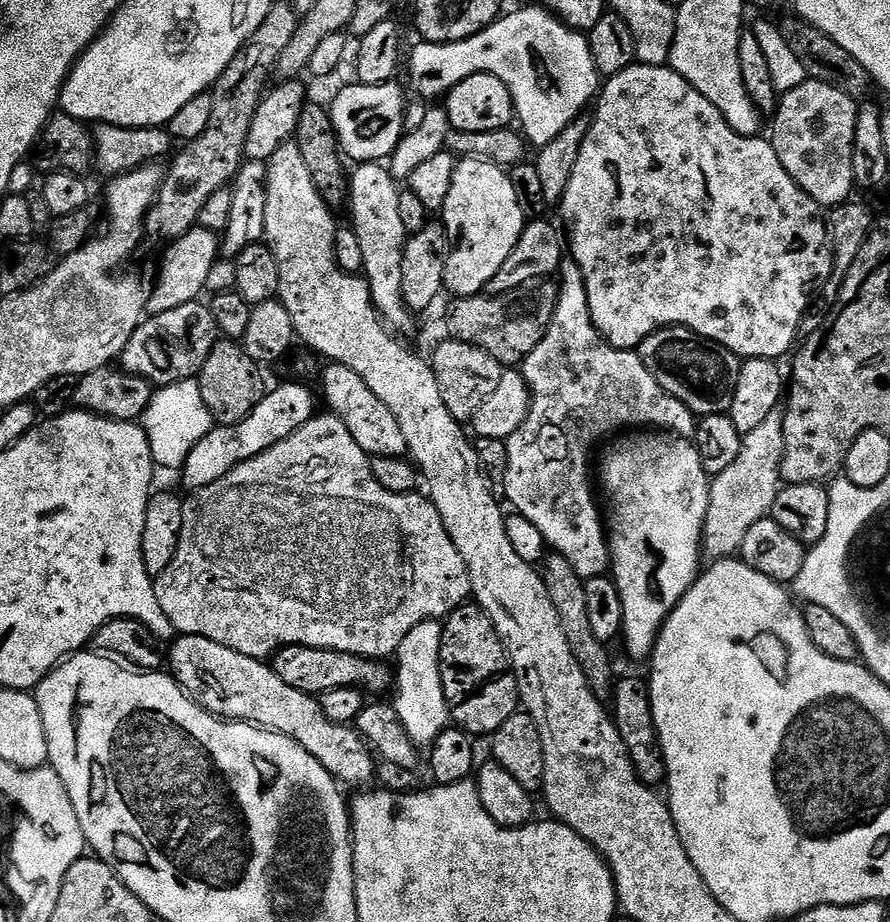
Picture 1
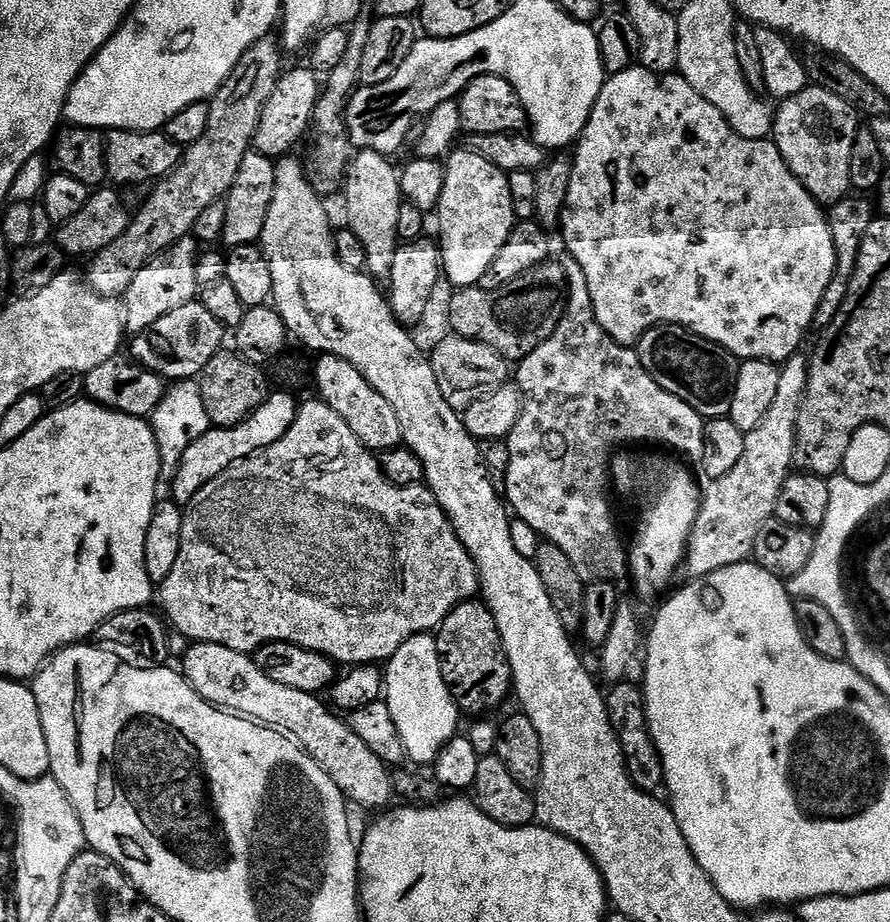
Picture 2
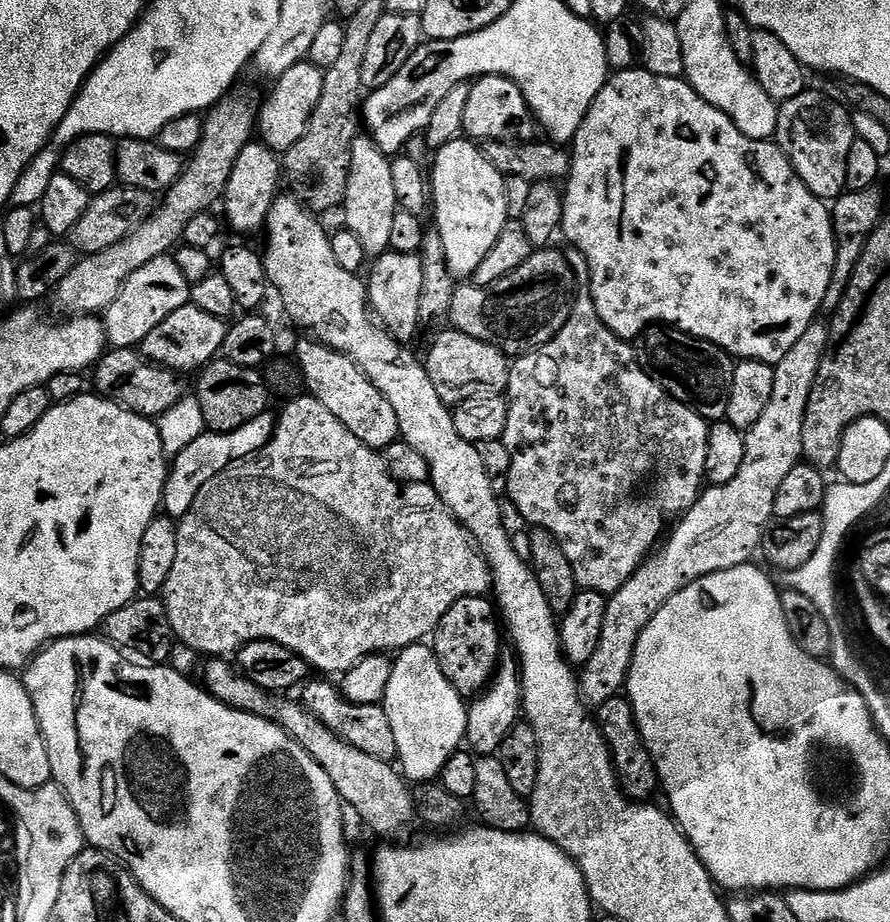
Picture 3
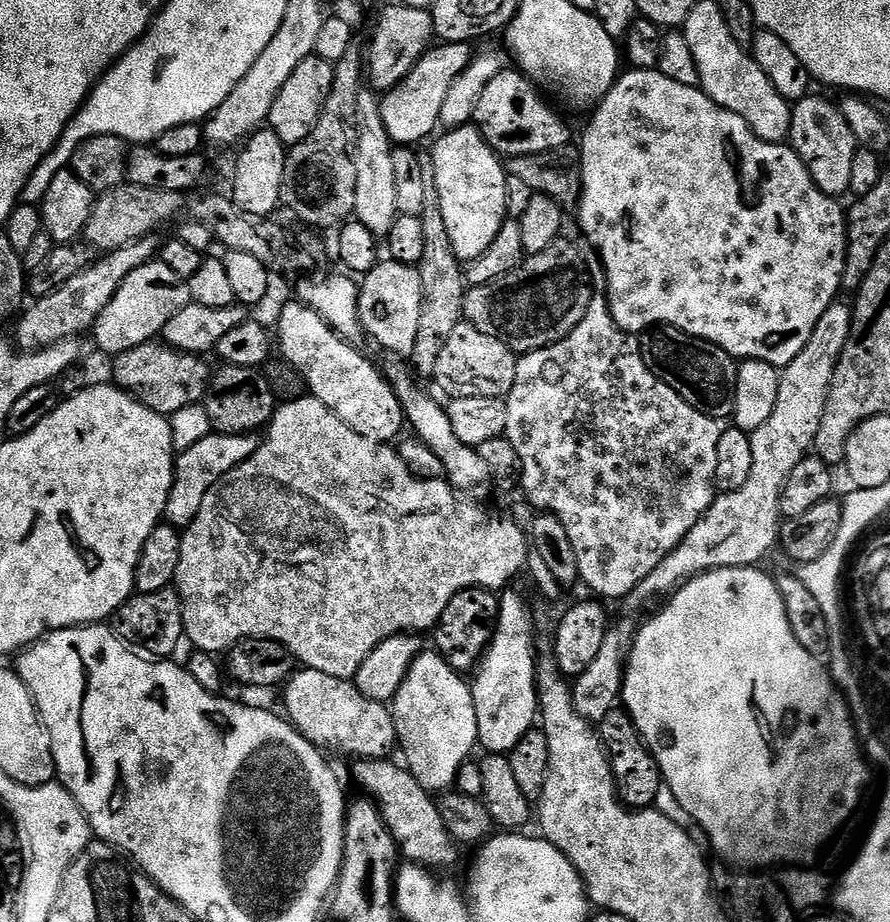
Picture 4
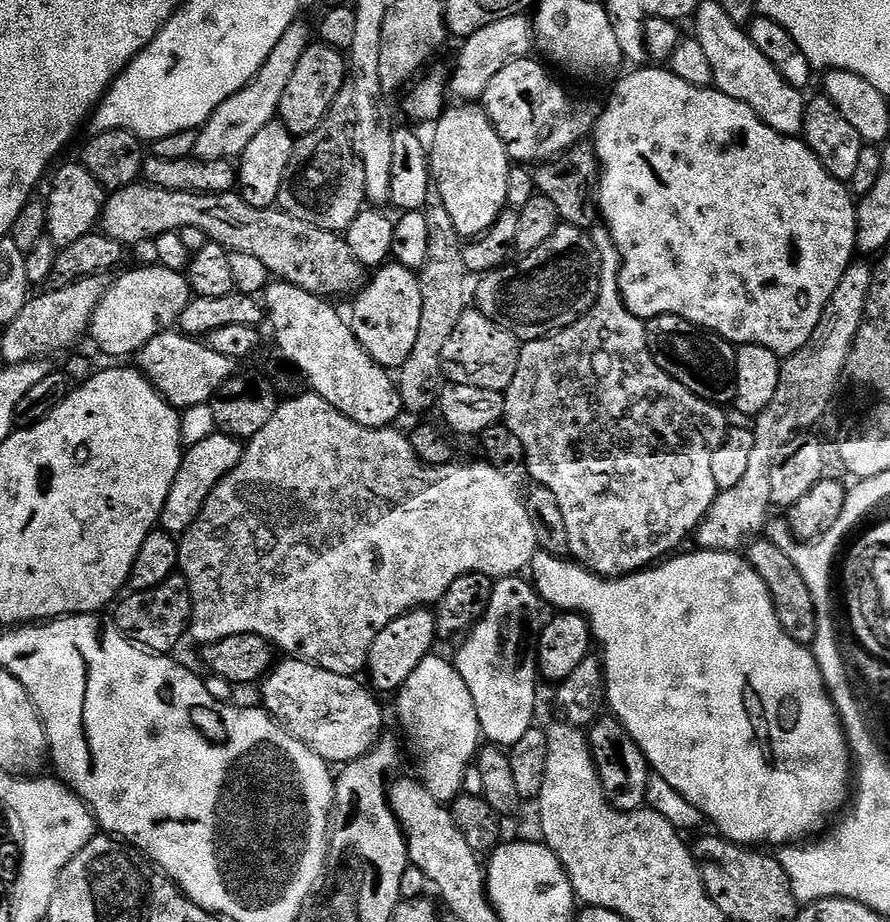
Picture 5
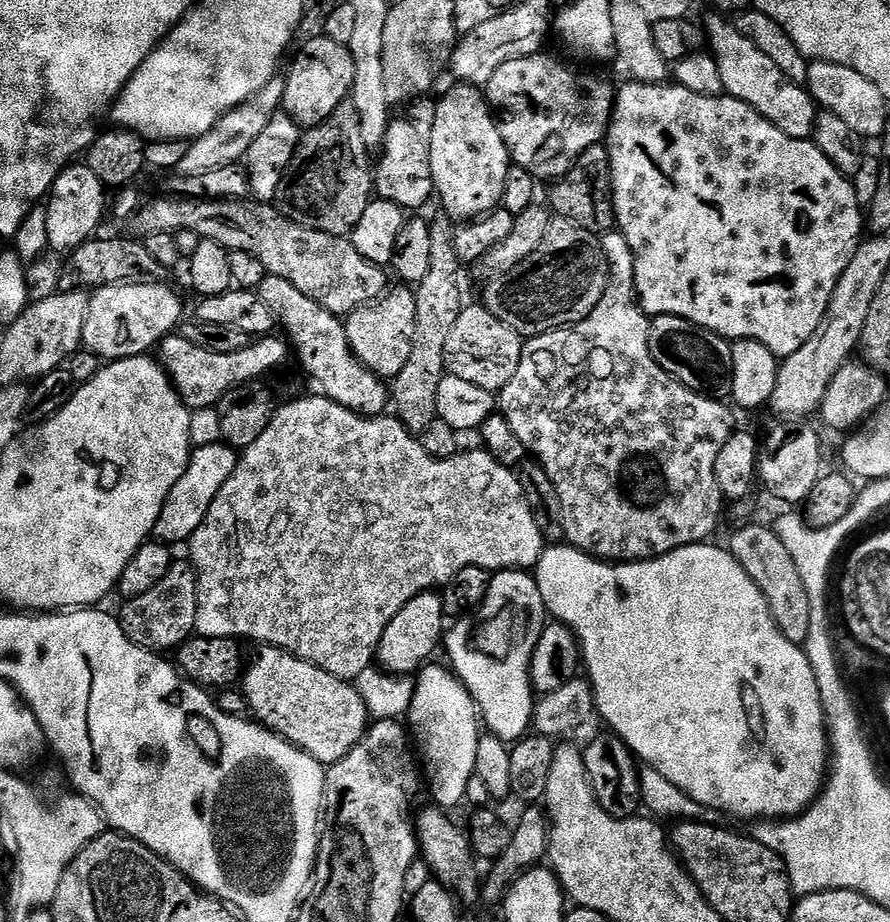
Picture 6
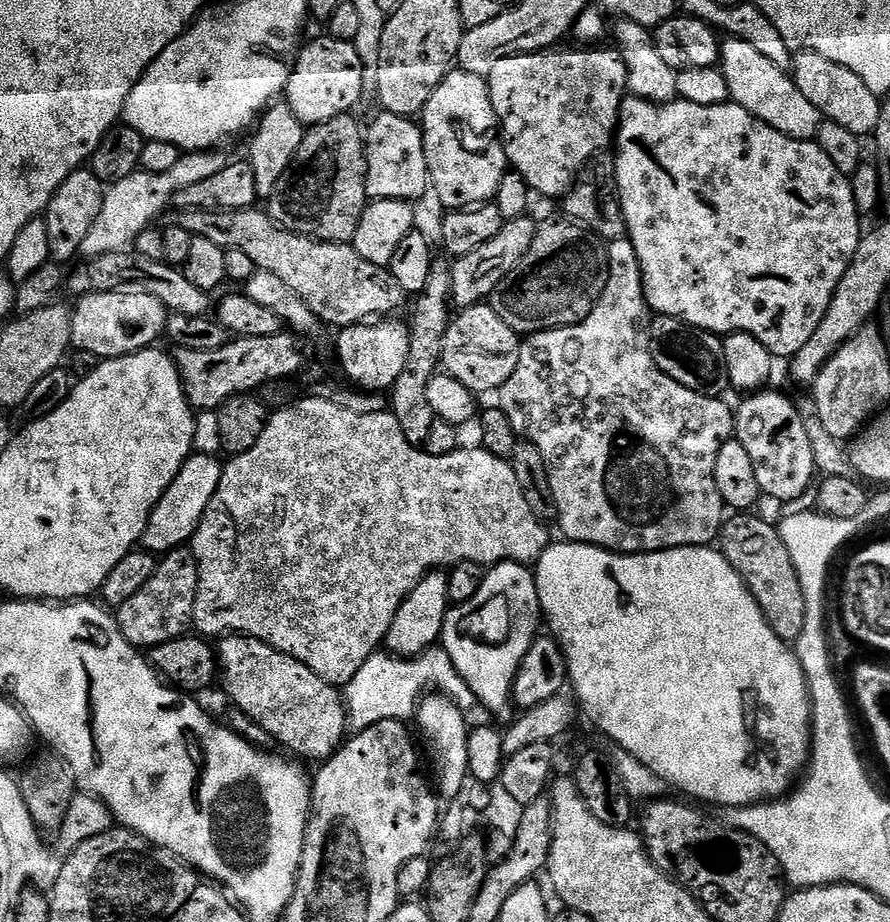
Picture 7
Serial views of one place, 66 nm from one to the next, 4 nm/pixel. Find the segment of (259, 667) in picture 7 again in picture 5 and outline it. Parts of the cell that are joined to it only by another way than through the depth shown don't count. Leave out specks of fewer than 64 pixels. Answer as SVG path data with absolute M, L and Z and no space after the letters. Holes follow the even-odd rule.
M284 658L279 664L280 661L262 681L262 707L302 746L314 750L329 766L343 766L362 758L379 742L385 731L384 712L377 697L370 696L356 676L323 672L299 658Z

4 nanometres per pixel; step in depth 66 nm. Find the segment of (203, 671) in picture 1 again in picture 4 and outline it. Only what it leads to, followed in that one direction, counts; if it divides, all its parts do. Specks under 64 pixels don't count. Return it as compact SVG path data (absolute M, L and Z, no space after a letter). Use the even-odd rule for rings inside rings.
M391 759L356 760L352 776L361 788L374 801L384 819L384 825L396 840L399 855L413 865L429 870L452 868L456 864L458 844L453 840L439 814L437 801L412 777L407 767L399 763L391 764Z

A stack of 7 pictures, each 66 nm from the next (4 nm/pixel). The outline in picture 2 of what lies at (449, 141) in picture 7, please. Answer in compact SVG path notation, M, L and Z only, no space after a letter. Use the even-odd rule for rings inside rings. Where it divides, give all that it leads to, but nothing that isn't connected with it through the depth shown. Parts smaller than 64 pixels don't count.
M453 151L447 157L444 164L442 198L434 213L435 219L440 219L438 243L440 245L442 272L446 280L453 284L451 287L456 290L475 288L479 285L486 270L490 270L494 258L498 258L498 254L508 245L508 241L512 238L512 229L518 223L518 217L516 217L518 208L510 194L507 175L502 170L498 170L498 166L486 162L486 158L482 158L477 152L463 151Z

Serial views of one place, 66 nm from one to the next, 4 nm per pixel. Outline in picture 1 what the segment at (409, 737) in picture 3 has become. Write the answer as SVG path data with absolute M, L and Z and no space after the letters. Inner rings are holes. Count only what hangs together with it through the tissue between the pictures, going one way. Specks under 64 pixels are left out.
M427 620L414 626L414 630L410 630L406 638L402 638L394 657L394 707L402 726L406 726L406 734L410 734L417 746L430 746L450 724L448 703L440 677L441 646L441 621Z

